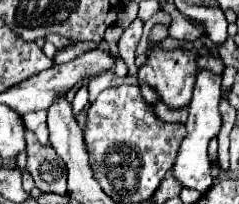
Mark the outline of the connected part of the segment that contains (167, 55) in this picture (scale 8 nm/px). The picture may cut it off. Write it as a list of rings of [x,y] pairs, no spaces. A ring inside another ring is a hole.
[[[155,24],[151,34],[149,34],[149,50],[147,50],[147,62],[139,68],[137,76],[139,82],[145,82],[147,86],[151,86],[153,90],[157,90],[161,102],[165,102],[169,108],[183,108],[189,106],[191,102],[191,94],[193,94],[193,86],[195,86],[195,78],[199,74],[199,66],[197,66],[197,54],[189,52],[187,48],[179,46],[175,50],[161,50],[161,42],[169,36],[167,26],[163,24]]]

